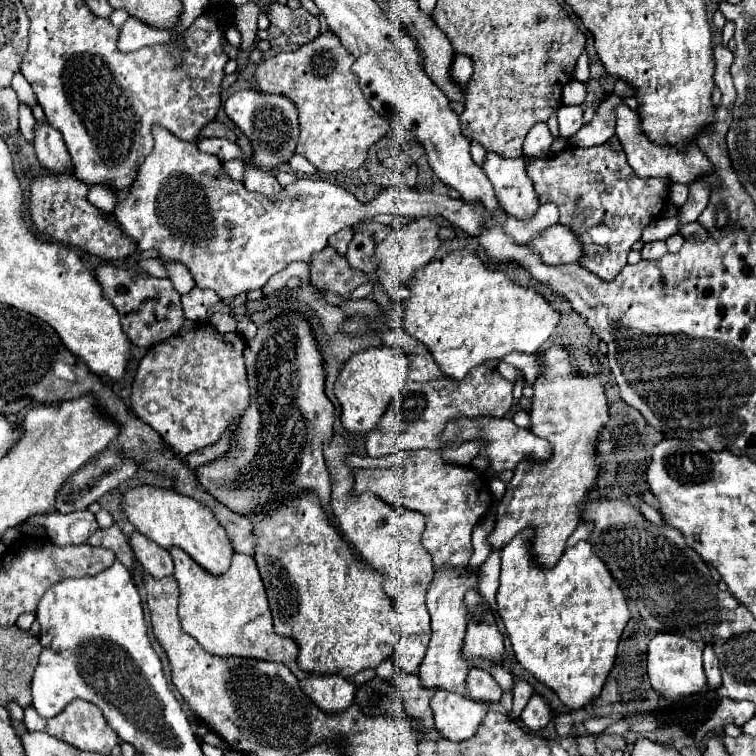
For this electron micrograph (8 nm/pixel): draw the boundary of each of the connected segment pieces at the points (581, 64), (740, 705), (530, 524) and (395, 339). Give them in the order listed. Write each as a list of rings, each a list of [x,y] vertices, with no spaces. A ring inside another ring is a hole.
[[[583,52],[577,60],[577,68],[575,68],[575,80],[579,82],[587,82],[589,80],[589,58],[587,54]]]
[[[721,700],[719,706],[715,708],[713,716],[709,718],[709,722],[705,724],[707,730],[715,730],[715,728],[723,728],[725,724],[735,724],[735,726],[743,726],[745,722],[749,722],[755,714],[755,708],[751,702],[743,700],[743,702],[735,702],[735,700]]]
[[[551,346],[545,352],[543,374],[533,384],[531,430],[553,444],[553,456],[545,464],[521,462],[495,512],[495,528],[487,536],[493,550],[503,550],[519,532],[531,528],[531,556],[543,568],[553,568],[565,552],[565,542],[579,524],[579,502],[597,484],[595,438],[609,420],[607,398],[597,376],[581,378],[571,368],[571,352]]]
[[[389,330],[379,336],[383,346],[393,346],[409,356],[409,378],[403,388],[403,396],[391,402],[377,428],[367,436],[365,446],[371,458],[389,456],[397,450],[441,450],[445,448],[445,440],[441,440],[441,430],[445,430],[445,424],[449,424],[449,420],[459,420],[461,416],[503,418],[511,410],[513,384],[505,380],[495,368],[477,366],[470,370],[461,382],[449,380],[441,374],[427,348],[423,348],[423,344],[409,336],[405,330]]]

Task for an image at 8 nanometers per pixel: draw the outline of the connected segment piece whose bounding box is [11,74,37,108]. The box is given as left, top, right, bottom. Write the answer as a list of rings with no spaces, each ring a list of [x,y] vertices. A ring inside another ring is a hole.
[[[17,74],[17,76],[13,78],[11,88],[17,92],[21,104],[25,104],[25,106],[29,106],[29,108],[33,108],[33,106],[37,104],[37,98],[35,98],[35,92],[33,92],[31,84],[29,84],[21,74]]]

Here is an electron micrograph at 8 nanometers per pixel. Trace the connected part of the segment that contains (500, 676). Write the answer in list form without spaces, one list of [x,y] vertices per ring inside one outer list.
[[[473,660],[473,664],[489,670],[489,672],[493,674],[493,678],[499,682],[499,686],[501,686],[505,692],[511,692],[511,690],[513,690],[513,676],[511,676],[507,670],[503,670],[501,666],[489,664],[489,660]]]

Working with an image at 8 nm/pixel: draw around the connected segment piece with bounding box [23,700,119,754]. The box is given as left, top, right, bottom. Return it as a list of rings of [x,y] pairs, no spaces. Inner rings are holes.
[[[73,700],[61,714],[53,716],[53,718],[43,718],[39,716],[39,712],[29,706],[25,708],[25,718],[23,724],[29,732],[47,732],[67,744],[73,744],[79,750],[91,750],[91,752],[101,752],[101,754],[111,754],[111,750],[117,746],[119,738],[117,732],[111,730],[111,726],[105,722],[101,710],[93,704],[89,704],[87,700]]]

